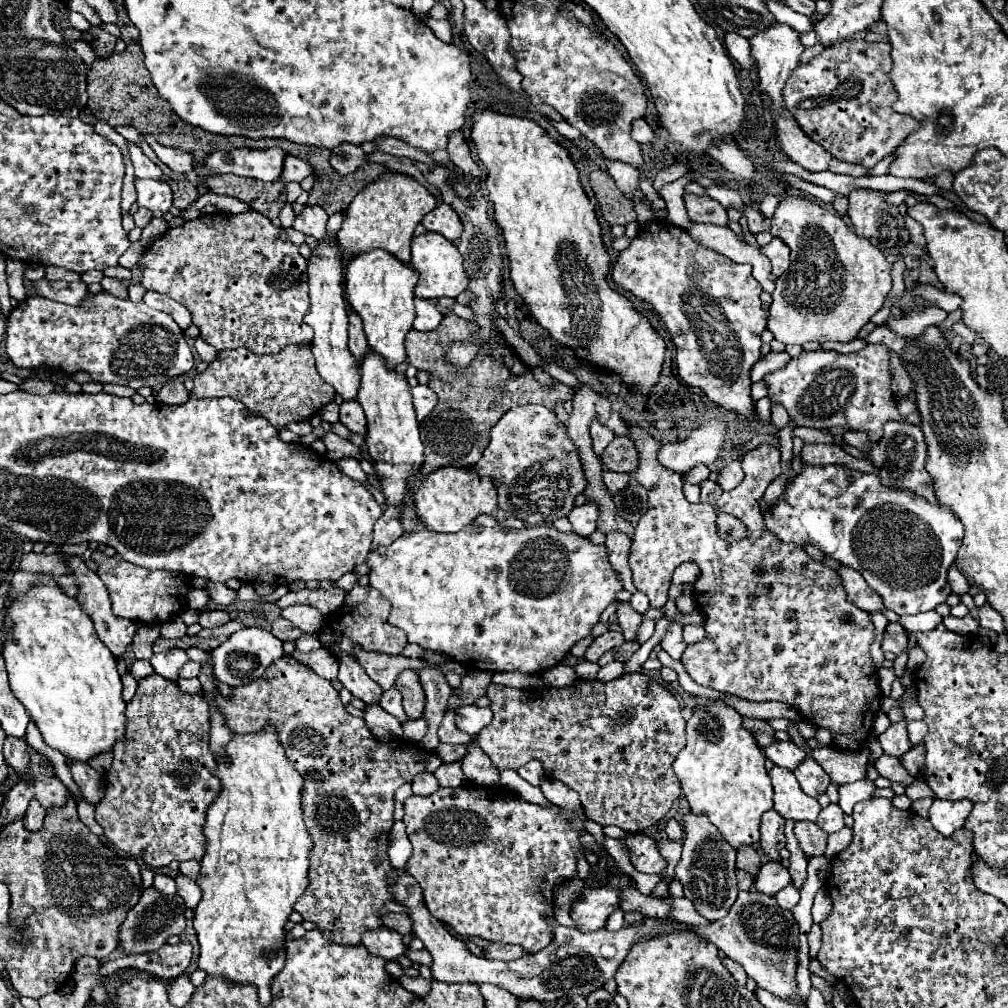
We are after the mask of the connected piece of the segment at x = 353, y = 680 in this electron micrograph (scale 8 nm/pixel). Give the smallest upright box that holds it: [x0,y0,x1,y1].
[337,660,381,704]

